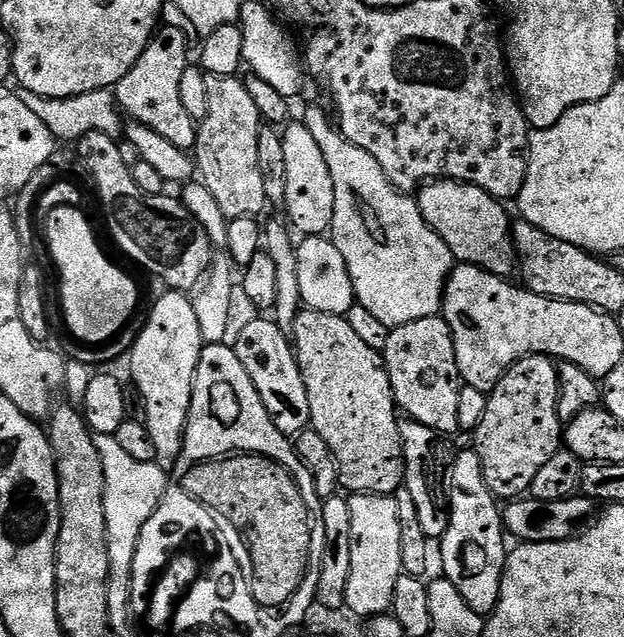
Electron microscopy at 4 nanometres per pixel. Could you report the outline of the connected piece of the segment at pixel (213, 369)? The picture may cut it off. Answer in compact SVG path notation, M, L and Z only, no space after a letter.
M229 343L206 344L194 375L186 435L181 446L181 457L170 470L171 481L178 483L182 467L189 459L208 459L213 454L229 454L246 448L270 448L270 456L278 456L278 460L290 465L305 492L313 493L312 474L308 474L304 462L300 462L291 437L276 430L276 422L272 422L264 402L260 402L260 394L256 394L256 386L252 386L252 378L248 378L244 362L240 362Z

